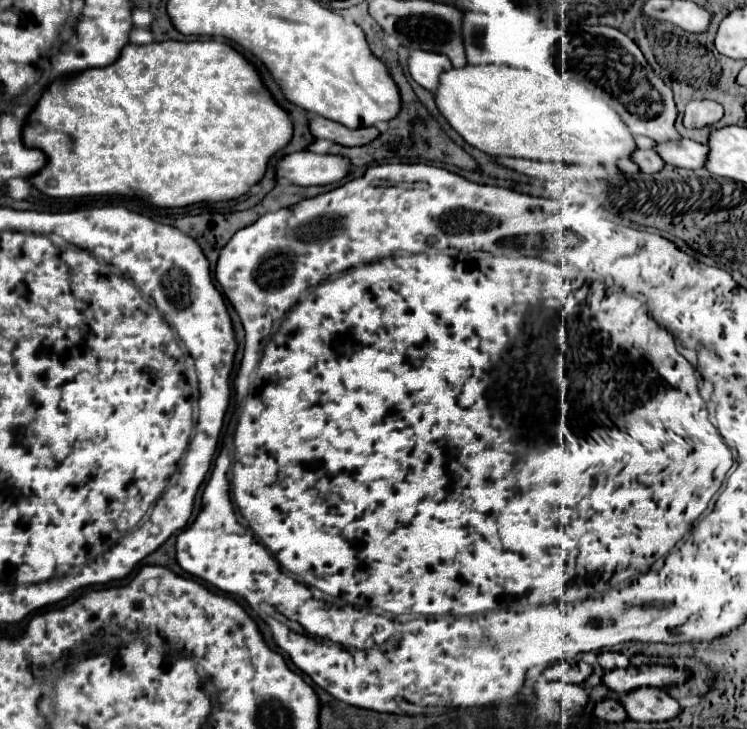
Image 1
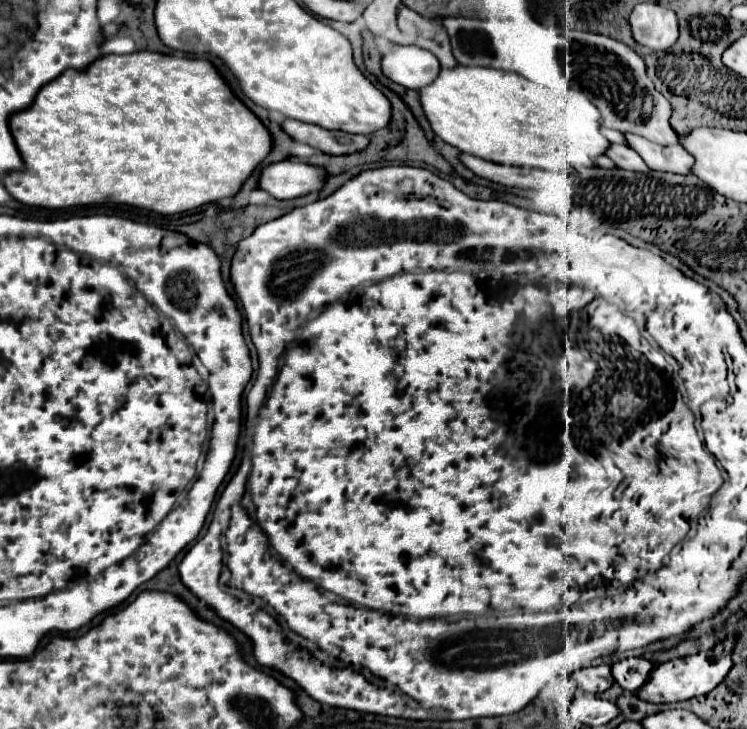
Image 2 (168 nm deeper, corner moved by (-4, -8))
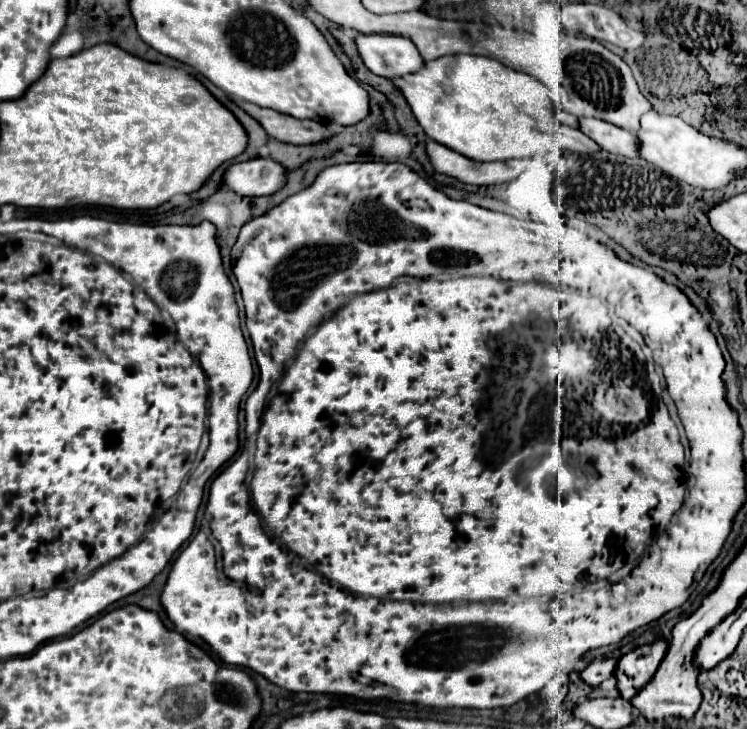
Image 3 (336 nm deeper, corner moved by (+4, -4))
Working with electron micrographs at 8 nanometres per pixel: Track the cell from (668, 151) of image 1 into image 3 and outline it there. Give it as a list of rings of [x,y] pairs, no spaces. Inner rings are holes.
[[[580,119],[580,129],[598,141],[598,145],[608,151],[608,153],[616,153],[616,155],[624,155],[624,157],[640,157],[640,141],[636,139],[634,133],[624,131],[612,123],[604,123],[600,119]]]

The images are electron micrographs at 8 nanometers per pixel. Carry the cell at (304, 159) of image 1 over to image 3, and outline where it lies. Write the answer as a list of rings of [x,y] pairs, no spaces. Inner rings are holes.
[[[250,159],[228,167],[224,185],[246,197],[262,197],[280,191],[288,181],[288,169],[274,159]]]

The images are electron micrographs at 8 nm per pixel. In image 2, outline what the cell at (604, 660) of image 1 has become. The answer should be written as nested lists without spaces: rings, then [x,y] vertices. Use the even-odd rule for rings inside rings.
[[[630,657],[630,659],[622,659],[614,663],[612,675],[624,691],[634,693],[636,689],[640,689],[640,685],[644,685],[644,681],[648,681],[648,671],[652,669],[654,669],[654,663],[650,659]]]

